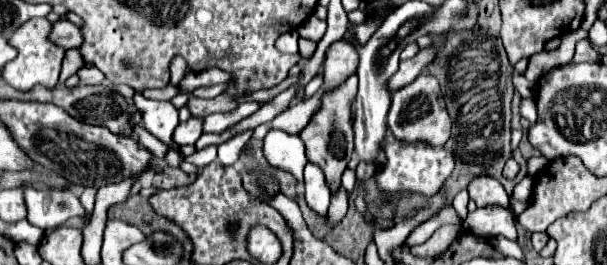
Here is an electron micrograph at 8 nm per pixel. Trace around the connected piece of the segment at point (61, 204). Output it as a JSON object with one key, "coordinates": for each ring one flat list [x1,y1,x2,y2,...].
{"coordinates":[[70,189,64,190,26,190,24,192,28,206,28,222,42,230,58,228,68,218,85,217,86,212,79,199]]}

